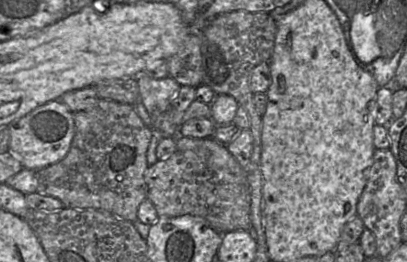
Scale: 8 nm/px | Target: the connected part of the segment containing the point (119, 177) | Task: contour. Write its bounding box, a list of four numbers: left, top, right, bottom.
[35,99,153,221]

